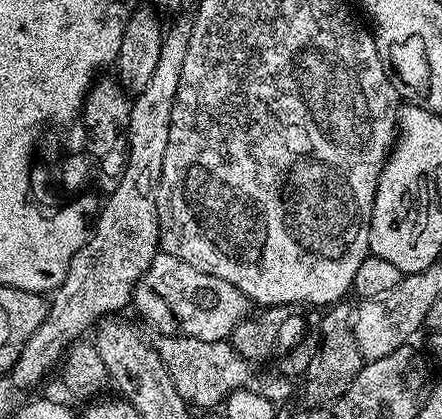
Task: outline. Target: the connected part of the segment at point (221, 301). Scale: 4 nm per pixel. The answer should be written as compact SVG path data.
M159 253L134 287L132 307L148 322L163 327L163 332L221 343L229 340L234 326L251 314L252 301L243 291L236 289L236 285L220 277L200 273L200 269L192 269L188 261L180 261L180 257Z

